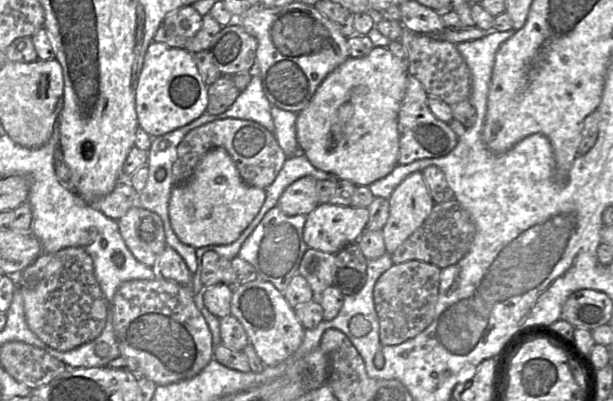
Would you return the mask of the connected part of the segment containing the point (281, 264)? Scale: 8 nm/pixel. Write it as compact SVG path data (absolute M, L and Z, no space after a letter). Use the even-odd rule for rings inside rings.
M274 206L245 240L237 255L255 268L258 279L271 283L282 294L291 279L298 274L301 259L308 248L303 239L306 216L288 216L278 206Z

